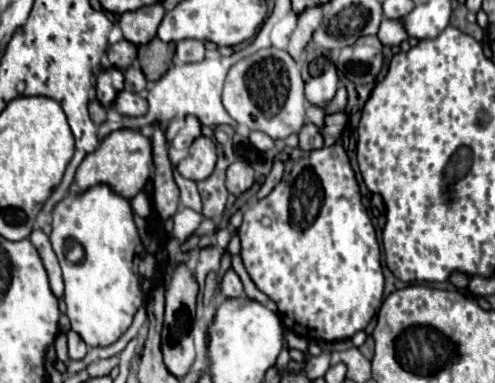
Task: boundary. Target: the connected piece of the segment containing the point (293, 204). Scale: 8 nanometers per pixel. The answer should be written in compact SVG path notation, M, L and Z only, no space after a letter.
M332 144L332 146L324 146L320 150L312 150L312 152L304 152L300 148L294 148L290 154L290 160L286 162L286 170L284 176L280 180L280 184L262 200L258 200L254 206L244 210L244 222L238 230L240 242L242 242L242 260L244 266L250 274L250 278L254 280L254 284L266 294L270 296L276 306L278 306L278 314L282 318L282 322L288 326L288 330L292 330L294 334L308 338L308 340L324 340L324 342L334 342L334 340L346 340L352 338L358 330L364 330L366 324L372 320L372 316L376 314L376 310L382 304L382 292L384 292L384 276L382 276L382 266L380 266L380 246L376 240L376 232L374 226L366 214L366 208L362 206L360 200L360 190L358 190L358 182L354 178L350 160L346 156L346 150L342 148L342 144Z

